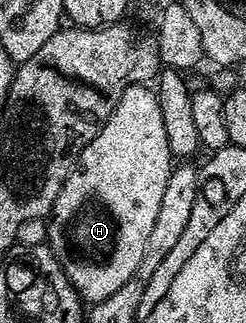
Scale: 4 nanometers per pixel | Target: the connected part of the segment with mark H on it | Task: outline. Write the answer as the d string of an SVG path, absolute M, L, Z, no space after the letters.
M132 83L123 89L100 133L78 154L78 162L48 216L48 246L87 304L112 297L136 273L148 237L152 237L152 225L156 225L156 212L171 170L172 156L158 92L145 83Z

